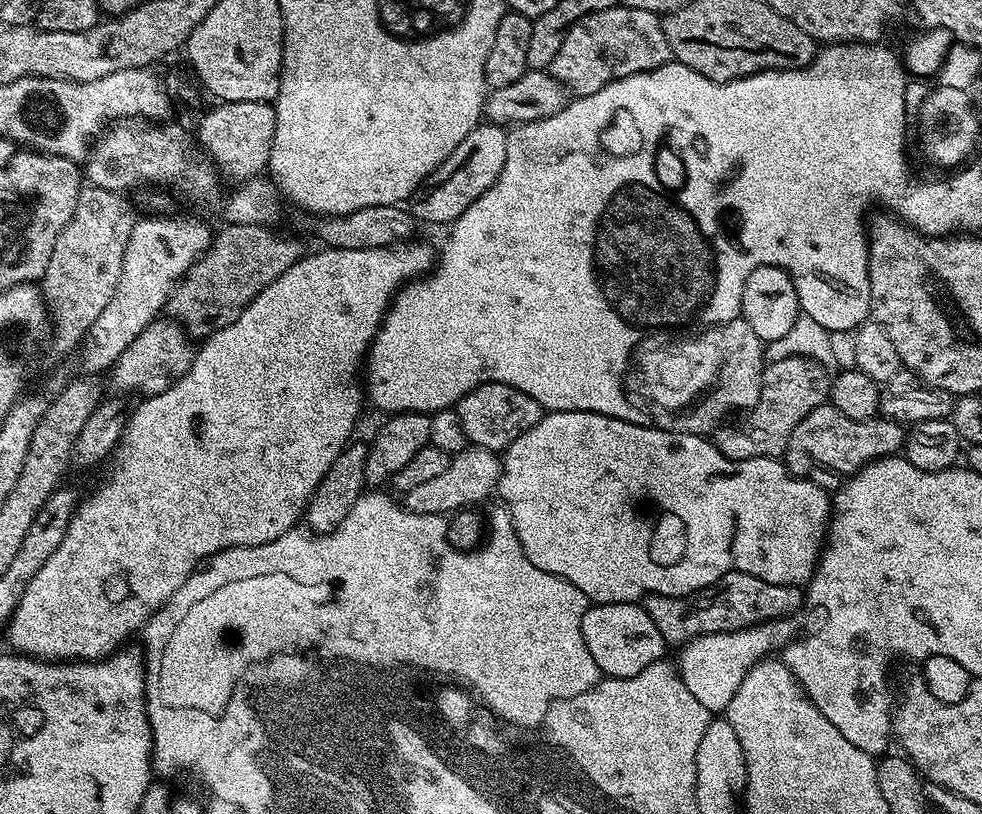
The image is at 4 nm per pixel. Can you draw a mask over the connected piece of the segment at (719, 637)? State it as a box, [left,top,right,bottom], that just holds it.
[679,610,809,714]

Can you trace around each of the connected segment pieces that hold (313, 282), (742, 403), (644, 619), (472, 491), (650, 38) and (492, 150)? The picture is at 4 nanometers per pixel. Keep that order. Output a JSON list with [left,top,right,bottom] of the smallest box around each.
[[6,242,434,662],[670,318,766,436],[582,603,666,678],[402,446,502,516],[550,6,672,98],[407,122,508,225]]

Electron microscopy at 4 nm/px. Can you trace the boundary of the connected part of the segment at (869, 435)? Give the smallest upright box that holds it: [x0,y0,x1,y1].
[782,402,905,490]

